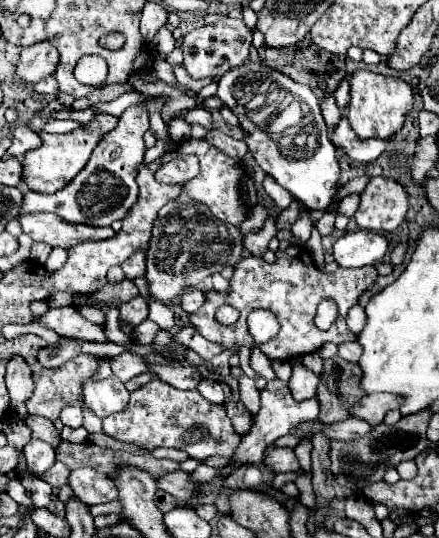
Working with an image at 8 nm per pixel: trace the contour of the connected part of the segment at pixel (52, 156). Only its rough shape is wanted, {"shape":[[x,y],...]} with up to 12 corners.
{"shape":[[98,114],[68,134],[42,132],[24,154],[22,184],[64,188],[118,118]]}

